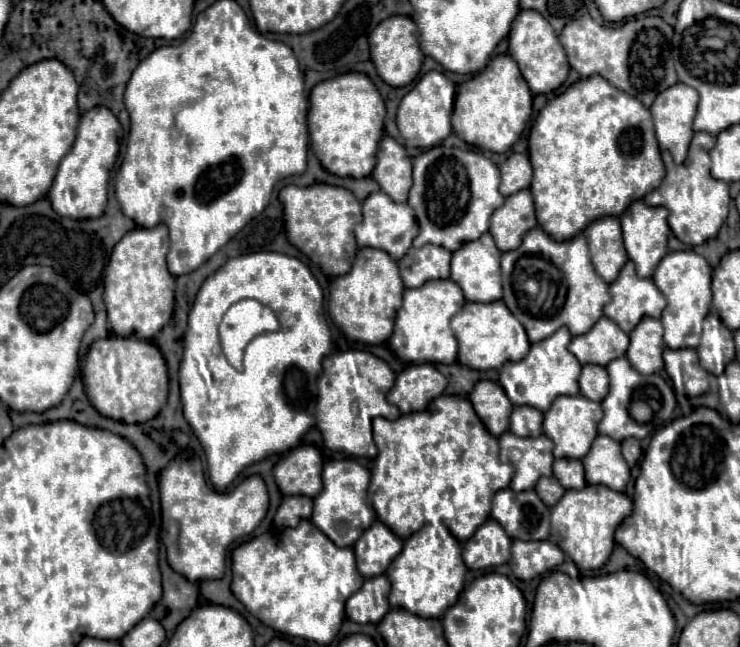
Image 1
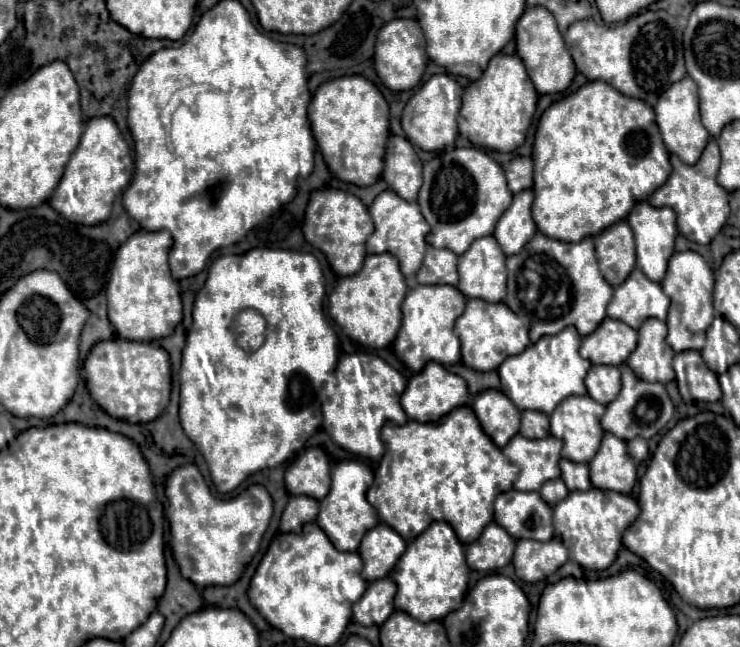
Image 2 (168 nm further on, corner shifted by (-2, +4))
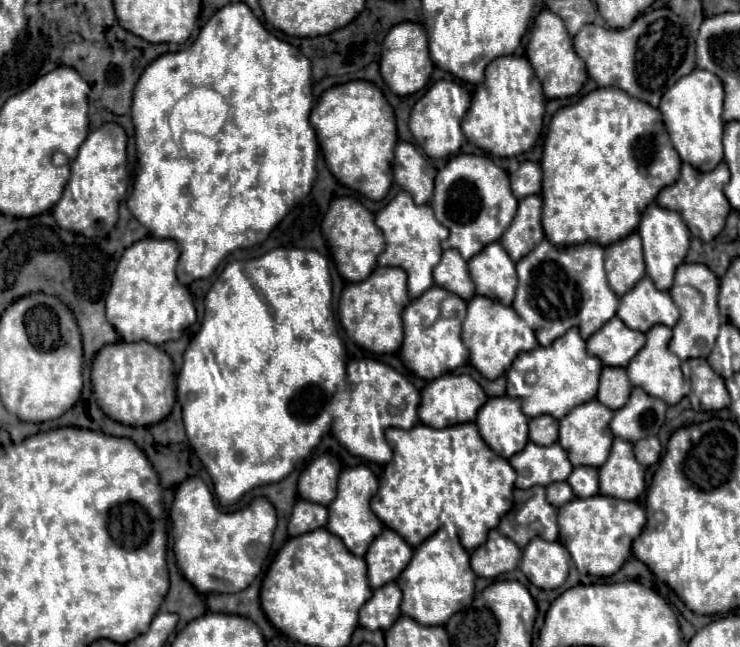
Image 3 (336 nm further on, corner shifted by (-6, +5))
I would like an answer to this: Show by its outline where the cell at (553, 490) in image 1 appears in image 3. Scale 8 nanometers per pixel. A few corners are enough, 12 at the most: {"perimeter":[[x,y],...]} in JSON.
{"perimeter":[[567,482],[547,486],[547,502],[561,508],[573,500]]}

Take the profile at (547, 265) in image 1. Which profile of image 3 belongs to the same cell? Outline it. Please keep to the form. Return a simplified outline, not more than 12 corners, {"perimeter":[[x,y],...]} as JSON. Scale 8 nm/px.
{"perimeter":[[543,240],[517,262],[513,308],[541,346],[587,340],[619,298],[605,248]]}

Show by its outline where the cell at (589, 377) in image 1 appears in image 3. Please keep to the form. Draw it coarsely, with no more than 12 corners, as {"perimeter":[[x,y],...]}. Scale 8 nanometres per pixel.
{"perimeter":[[605,366],[597,400],[617,410],[631,396],[625,368]]}

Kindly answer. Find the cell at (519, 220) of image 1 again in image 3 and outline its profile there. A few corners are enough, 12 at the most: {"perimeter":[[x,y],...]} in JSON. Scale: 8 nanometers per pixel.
{"perimeter":[[541,196],[519,200],[501,238],[515,262],[545,238]]}

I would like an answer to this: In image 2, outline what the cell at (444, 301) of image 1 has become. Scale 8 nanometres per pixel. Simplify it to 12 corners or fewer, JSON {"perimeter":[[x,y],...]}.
{"perimeter":[[415,285],[395,355],[419,371],[461,361],[455,285]]}

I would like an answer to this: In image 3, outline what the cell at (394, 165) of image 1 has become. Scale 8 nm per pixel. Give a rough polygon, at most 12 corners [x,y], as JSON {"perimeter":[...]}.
{"perimeter":[[413,144],[395,146],[395,182],[431,200],[437,170]]}

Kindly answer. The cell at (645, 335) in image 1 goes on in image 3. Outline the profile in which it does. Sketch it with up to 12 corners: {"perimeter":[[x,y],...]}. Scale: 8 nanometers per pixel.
{"perimeter":[[671,328],[647,332],[627,366],[635,388],[675,406],[689,393]]}

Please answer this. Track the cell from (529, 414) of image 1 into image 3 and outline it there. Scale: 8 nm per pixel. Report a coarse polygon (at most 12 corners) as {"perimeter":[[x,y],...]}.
{"perimeter":[[553,416],[529,420],[531,442],[551,446],[559,436]]}

